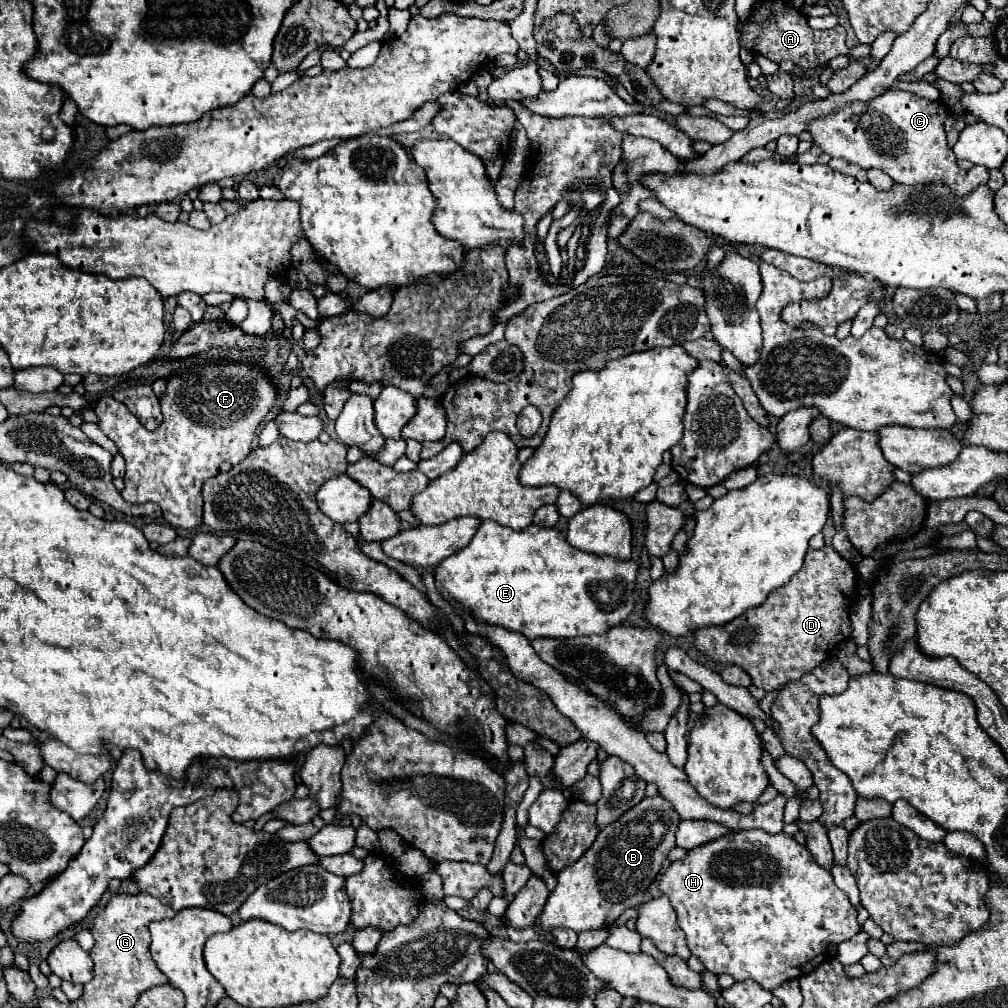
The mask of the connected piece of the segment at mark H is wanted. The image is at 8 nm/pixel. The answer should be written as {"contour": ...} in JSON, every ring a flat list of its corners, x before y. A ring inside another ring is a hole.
{"contour":[[741,830,741,832,731,832,719,840,713,840,709,844,703,844,703,846,697,846,693,850,689,850,689,854,683,858,683,860,677,860,673,862,661,876,661,884,659,884,661,892,671,900,675,912,677,912,677,918,679,918,679,926,683,928,683,932,687,934,687,944,689,944,689,950,691,954,699,956,703,966,713,972,713,974,731,974,737,982,741,980,757,980,761,986,765,986,765,990,773,990,777,986,781,986,783,982,787,980,793,980,793,978,801,978,805,974,809,974,811,970,815,970,821,962,827,962,829,958,835,958,837,956,837,946,849,938,853,938,861,926,857,922,857,910,855,906,849,902,849,898,835,886,833,882,833,876,829,870,825,870,823,866,819,866,813,858,811,858,811,852,803,846,803,844,797,844,793,836,787,836,783,832,779,834,769,834,765,830]]}

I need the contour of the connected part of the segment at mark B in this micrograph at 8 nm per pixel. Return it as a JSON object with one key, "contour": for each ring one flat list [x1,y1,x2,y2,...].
{"contour":[[661,794,645,796,637,806,629,808,619,820,605,826,593,846,571,866,557,874,557,888,537,918,535,928,547,930,565,926,575,932,613,926,623,910,639,906,651,882,663,868,669,852,675,848,675,832,681,822,671,802]]}

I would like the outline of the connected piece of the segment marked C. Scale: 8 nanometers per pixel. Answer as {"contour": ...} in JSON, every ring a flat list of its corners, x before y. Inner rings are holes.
{"contour":[[895,90,869,102,853,102,829,116,815,118,805,130,813,136,813,144,833,158,843,158,865,170,881,168,901,184,945,182,955,194,965,196,975,186,987,184,989,170,985,170,985,166,973,166,971,170,961,170,957,166,957,158,945,138,943,120,947,116,949,110,939,100,925,100]]}

